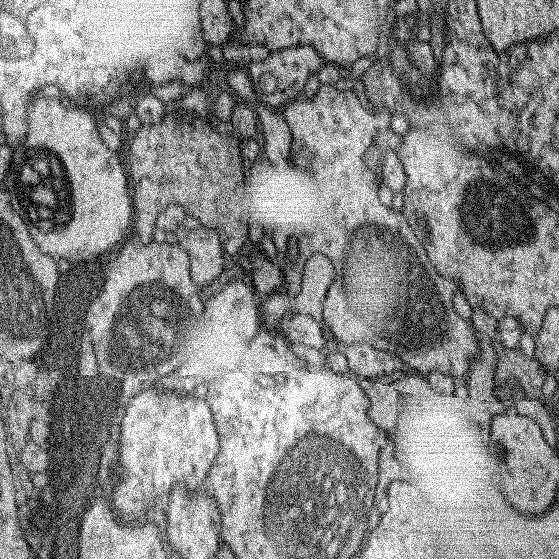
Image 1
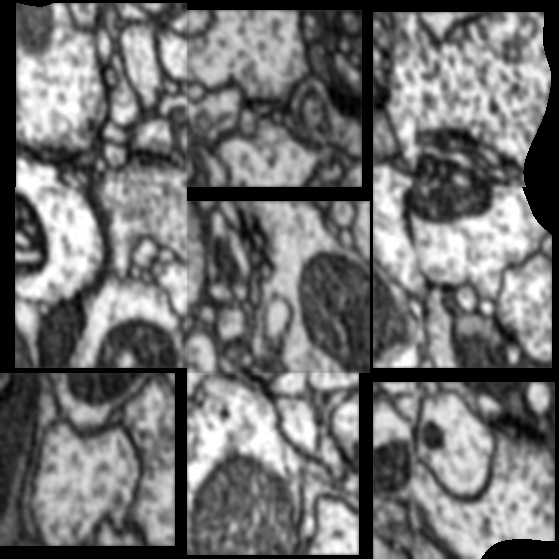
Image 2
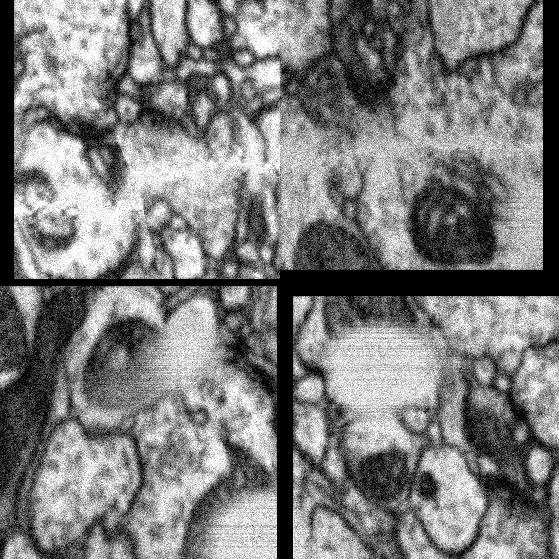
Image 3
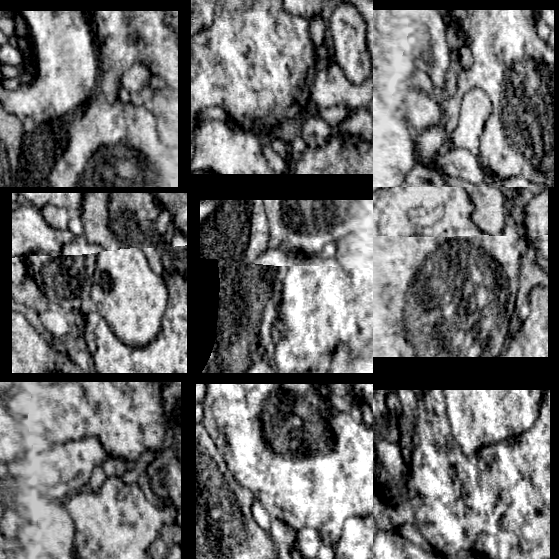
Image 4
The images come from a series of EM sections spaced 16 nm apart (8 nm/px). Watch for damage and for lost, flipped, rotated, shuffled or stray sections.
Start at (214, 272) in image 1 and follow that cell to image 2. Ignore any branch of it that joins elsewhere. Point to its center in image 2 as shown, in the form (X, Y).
(176, 279)

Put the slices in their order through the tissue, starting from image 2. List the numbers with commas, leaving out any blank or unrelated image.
2, 3, 4, 1

